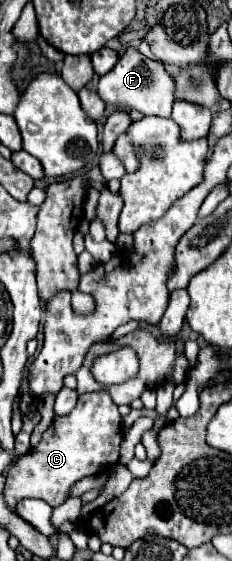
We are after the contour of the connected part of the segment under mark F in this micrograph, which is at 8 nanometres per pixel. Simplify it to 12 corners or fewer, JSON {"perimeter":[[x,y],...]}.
{"perimeter":[[128,49],[100,77],[104,103],[170,117],[174,81]]}

